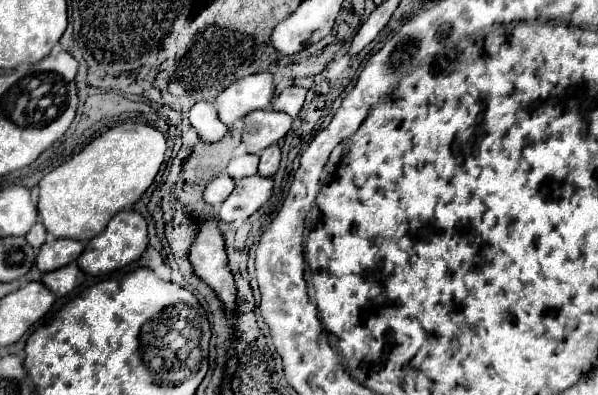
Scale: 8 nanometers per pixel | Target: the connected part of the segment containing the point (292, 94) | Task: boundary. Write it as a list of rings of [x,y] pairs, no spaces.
[[[292,86],[292,88],[286,88],[284,92],[280,92],[280,96],[274,98],[274,108],[290,114],[292,118],[296,118],[302,104],[304,104],[304,98],[306,98],[306,90]]]

